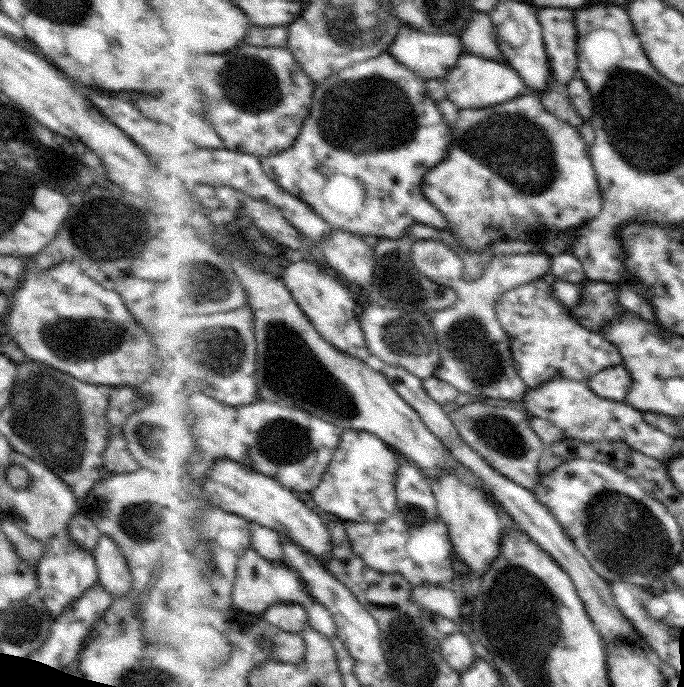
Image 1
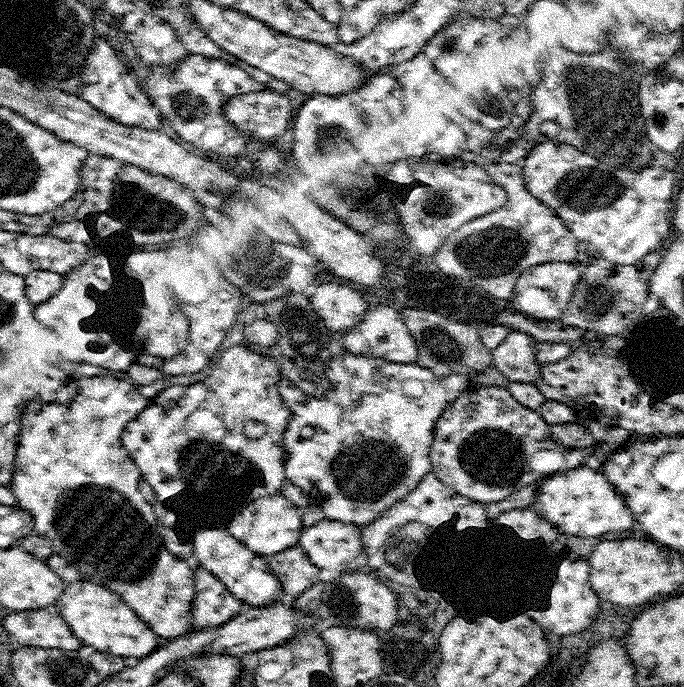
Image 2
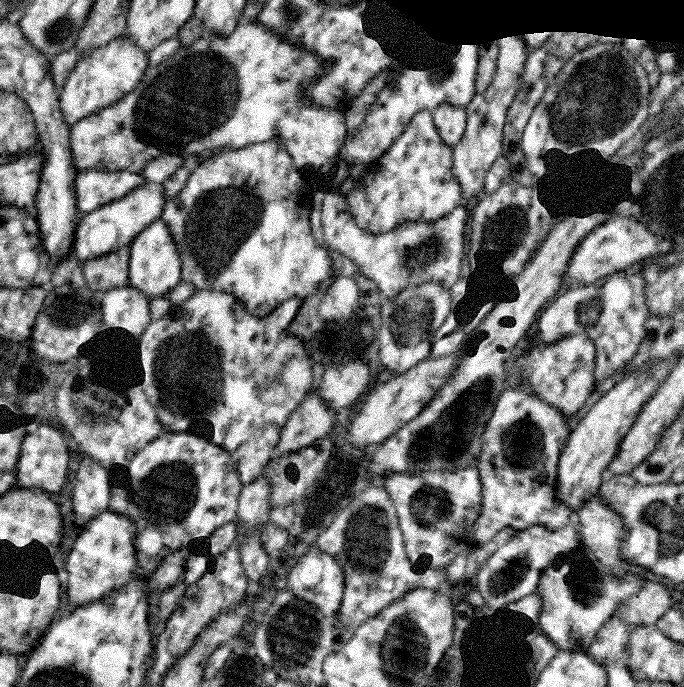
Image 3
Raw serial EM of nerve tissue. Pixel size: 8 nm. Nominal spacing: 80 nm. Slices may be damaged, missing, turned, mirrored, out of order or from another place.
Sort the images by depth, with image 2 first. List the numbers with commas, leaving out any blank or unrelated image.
2, 3, 1

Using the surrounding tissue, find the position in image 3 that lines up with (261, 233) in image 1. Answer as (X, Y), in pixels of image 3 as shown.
(315, 477)

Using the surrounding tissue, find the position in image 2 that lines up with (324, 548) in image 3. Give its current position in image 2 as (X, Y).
(507, 292)

